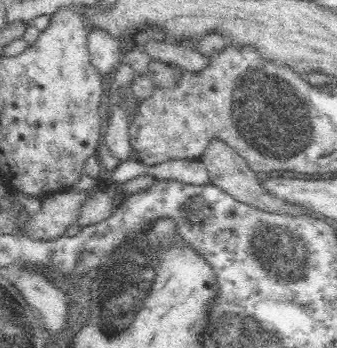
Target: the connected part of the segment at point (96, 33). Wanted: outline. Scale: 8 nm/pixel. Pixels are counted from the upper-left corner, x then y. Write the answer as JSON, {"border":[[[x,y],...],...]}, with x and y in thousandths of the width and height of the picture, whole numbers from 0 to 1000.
{"border":[[[276,80],[276,86],[258,101],[258,132],[264,141],[264,167],[270,170],[273,187],[279,195],[285,195],[285,207],[291,213],[303,216],[303,221],[318,216],[335,216],[335,213],[318,213],[318,210],[338,210],[341,198],[347,195],[347,187],[362,181],[362,164],[365,164],[365,147],[362,138],[362,121],[353,118],[350,109],[338,109],[338,103],[326,101],[315,86],[303,80]]]}

